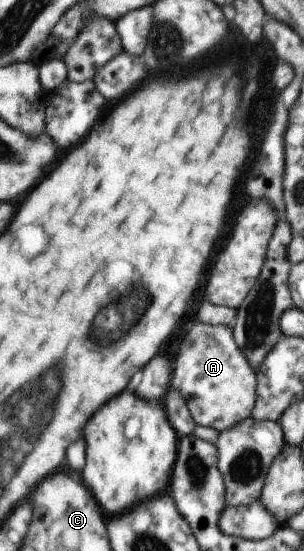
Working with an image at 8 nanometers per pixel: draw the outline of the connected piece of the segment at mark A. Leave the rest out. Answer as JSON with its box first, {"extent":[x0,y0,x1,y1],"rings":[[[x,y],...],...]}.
{"extent":[170,322,257,433],"rings":[[[203,322],[195,323],[191,327],[191,331],[185,335],[181,351],[175,359],[175,369],[171,373],[170,387],[181,393],[181,397],[185,399],[196,425],[211,427],[219,433],[234,428],[237,423],[245,421],[253,411],[257,399],[257,391],[255,391],[257,387],[256,371],[249,367],[247,357],[239,351],[231,328],[212,326]]]}

